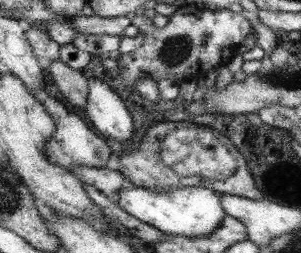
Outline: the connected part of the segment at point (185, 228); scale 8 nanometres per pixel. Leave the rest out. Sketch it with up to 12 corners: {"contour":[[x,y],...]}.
{"contour":[[124,185],[130,215],[184,237],[219,229],[227,212],[204,187],[168,193]]}

